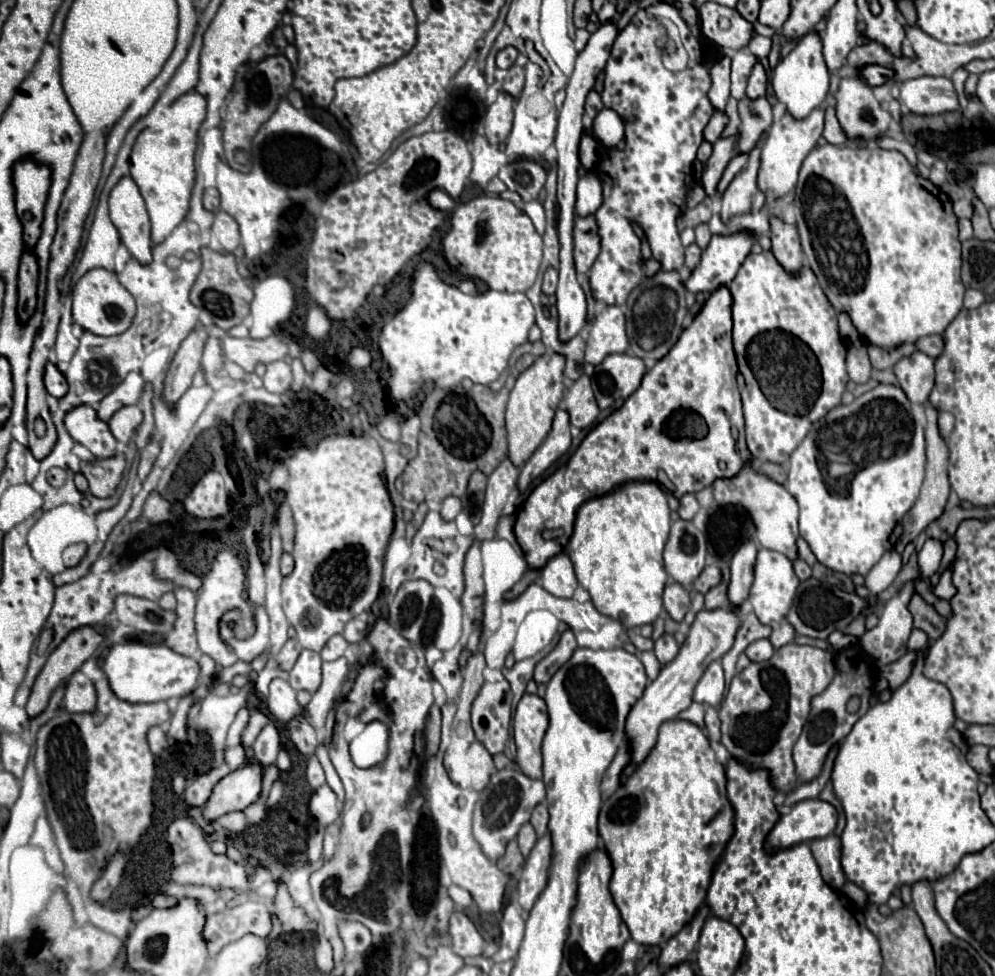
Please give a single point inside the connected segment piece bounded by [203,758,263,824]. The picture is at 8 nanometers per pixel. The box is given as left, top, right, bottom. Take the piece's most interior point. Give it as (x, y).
(236, 791)

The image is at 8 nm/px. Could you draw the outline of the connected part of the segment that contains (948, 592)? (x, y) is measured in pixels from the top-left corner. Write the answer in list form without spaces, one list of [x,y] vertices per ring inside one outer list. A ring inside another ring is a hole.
[[[945,570],[943,574],[941,574],[941,580],[939,580],[939,584],[935,586],[935,590],[933,590],[939,598],[945,598],[945,600],[949,600],[957,590],[953,590],[953,584],[951,584],[951,572],[949,570]]]

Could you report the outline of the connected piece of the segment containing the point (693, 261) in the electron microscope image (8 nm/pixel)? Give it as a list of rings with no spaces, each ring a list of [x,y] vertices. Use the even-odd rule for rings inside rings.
[[[691,244],[687,250],[685,250],[685,268],[687,268],[687,274],[691,274],[695,270],[695,266],[699,264],[701,260],[701,250],[697,244]]]

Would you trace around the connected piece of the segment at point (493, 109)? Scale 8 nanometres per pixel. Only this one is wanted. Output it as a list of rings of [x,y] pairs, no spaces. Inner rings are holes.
[[[499,92],[497,100],[487,108],[485,134],[491,144],[501,144],[509,136],[513,122],[513,98],[507,92]]]

